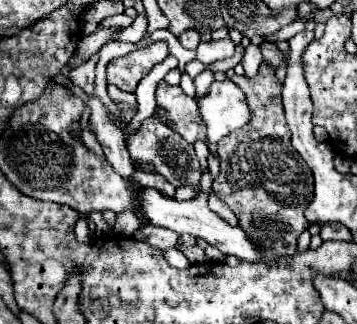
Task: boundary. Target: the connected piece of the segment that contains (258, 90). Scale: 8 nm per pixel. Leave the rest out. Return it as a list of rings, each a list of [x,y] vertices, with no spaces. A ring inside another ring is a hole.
[[[261,64],[257,76],[253,78],[235,76],[233,82],[237,82],[237,86],[247,96],[247,106],[251,108],[251,120],[245,128],[231,132],[217,142],[221,172],[213,180],[213,192],[237,214],[241,228],[245,228],[249,236],[253,236],[255,240],[261,240],[261,244],[279,242],[281,246],[277,246],[277,252],[295,254],[297,238],[309,226],[303,212],[313,198],[313,174],[311,174],[311,168],[305,164],[305,160],[299,156],[299,152],[291,146],[291,132],[285,120],[283,102],[281,102],[281,84],[277,82],[275,72],[271,72],[267,64]]]

